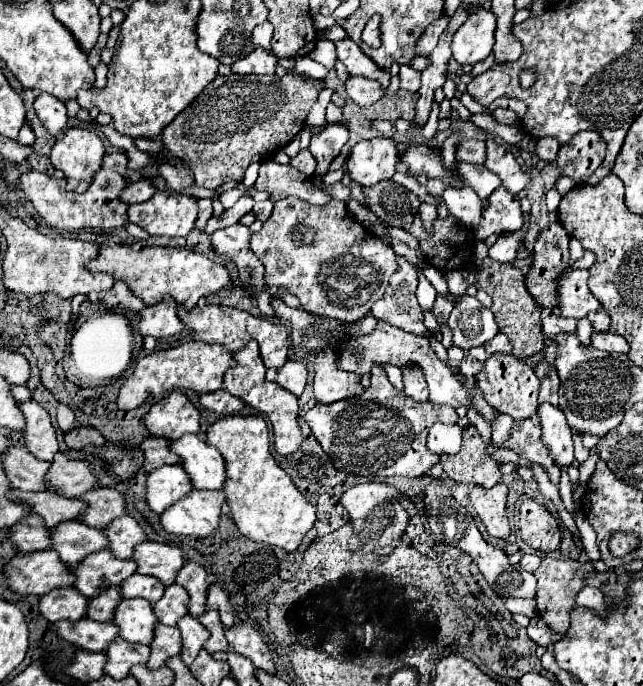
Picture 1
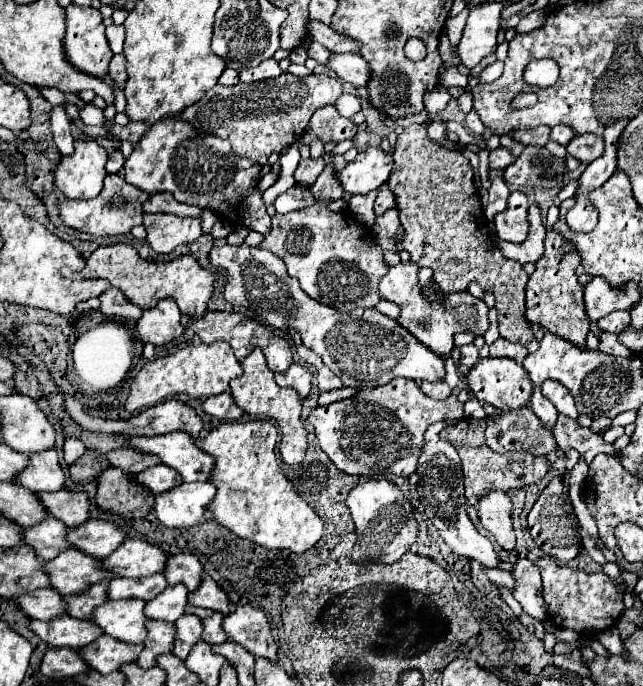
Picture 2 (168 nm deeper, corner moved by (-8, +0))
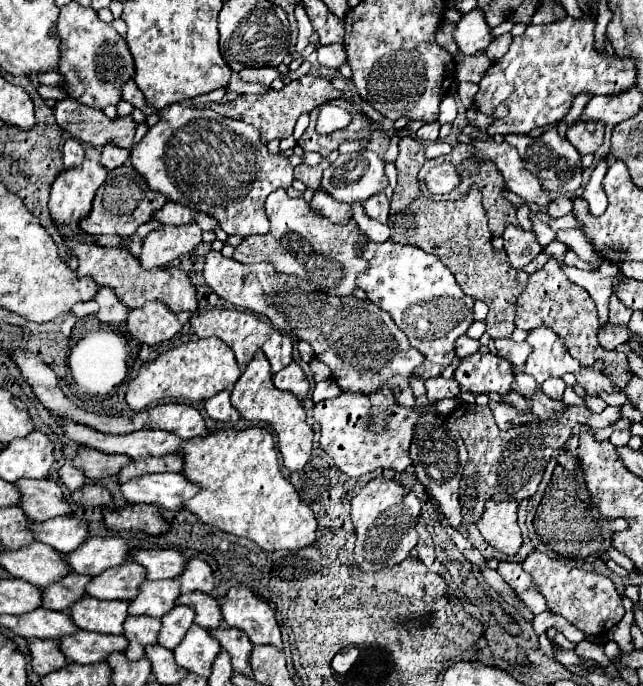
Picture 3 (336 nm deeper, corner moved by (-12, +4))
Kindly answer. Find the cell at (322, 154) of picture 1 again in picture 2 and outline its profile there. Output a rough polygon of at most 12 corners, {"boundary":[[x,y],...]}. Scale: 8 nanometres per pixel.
{"boundary":[[332,157],[320,173],[310,193],[316,201],[328,203],[342,199],[340,183],[334,179]]}

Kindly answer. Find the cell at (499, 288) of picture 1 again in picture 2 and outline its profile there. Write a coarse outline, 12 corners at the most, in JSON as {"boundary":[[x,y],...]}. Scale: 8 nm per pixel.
{"boundary":[[426,127],[398,135],[402,249],[444,291],[478,283],[500,337],[536,351],[528,275],[490,241],[474,171]]}

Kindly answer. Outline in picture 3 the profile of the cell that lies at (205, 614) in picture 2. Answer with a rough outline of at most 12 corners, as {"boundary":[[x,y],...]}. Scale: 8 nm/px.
{"boundary":[[206,593],[178,597],[196,611],[194,623],[216,629],[222,623],[218,599]]}

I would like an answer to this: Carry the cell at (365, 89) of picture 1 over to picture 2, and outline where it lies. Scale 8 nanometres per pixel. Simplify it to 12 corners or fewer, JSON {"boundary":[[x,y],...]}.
{"boundary":[[332,53],[326,67],[366,87],[368,63],[356,53]]}

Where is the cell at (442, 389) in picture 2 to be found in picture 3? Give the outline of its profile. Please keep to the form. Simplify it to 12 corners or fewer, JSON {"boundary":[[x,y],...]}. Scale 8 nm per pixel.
{"boundary":[[430,377],[426,383],[428,401],[458,397],[460,385],[454,379]]}

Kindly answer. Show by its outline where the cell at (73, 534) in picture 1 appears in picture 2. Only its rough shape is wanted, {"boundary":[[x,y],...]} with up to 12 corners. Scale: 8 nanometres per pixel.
{"boundary":[[54,517],[22,531],[22,541],[48,561],[68,549],[68,527]]}

